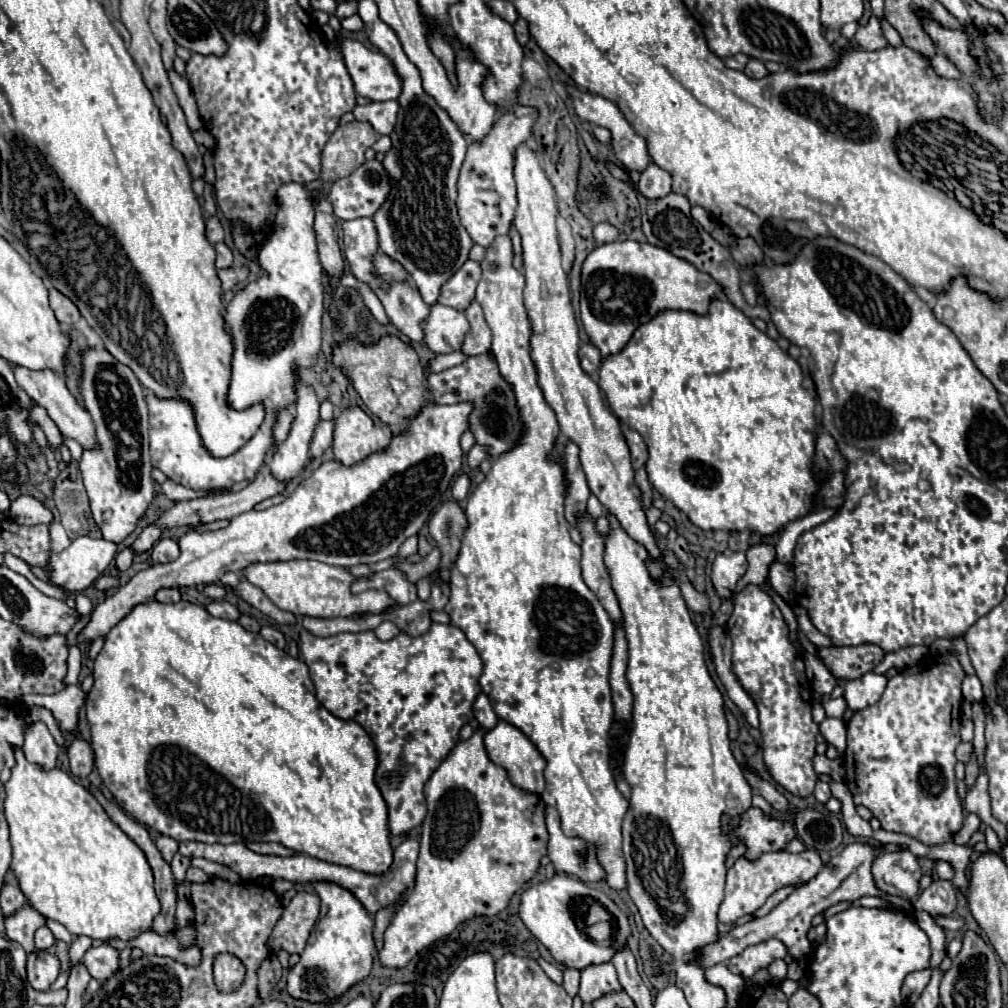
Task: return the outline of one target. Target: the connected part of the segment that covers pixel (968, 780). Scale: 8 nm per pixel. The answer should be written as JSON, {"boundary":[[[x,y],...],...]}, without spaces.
{"boundary":[[[971,754],[971,762],[965,766],[965,784],[967,784],[967,790],[971,790],[971,786],[975,784],[977,776],[979,776],[979,764],[977,764],[975,754]]]}

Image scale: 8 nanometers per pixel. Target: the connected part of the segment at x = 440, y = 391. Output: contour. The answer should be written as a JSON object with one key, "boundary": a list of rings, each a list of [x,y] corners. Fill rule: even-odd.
{"boundary":[[[485,352],[479,356],[469,356],[463,364],[453,366],[449,370],[443,370],[439,374],[429,374],[427,384],[433,392],[433,398],[437,404],[459,404],[469,402],[473,406],[469,414],[469,430],[475,436],[475,442],[487,448],[487,454],[491,460],[499,458],[501,454],[515,448],[523,436],[523,420],[521,412],[517,408],[515,392],[511,384],[499,374],[495,358]]]}

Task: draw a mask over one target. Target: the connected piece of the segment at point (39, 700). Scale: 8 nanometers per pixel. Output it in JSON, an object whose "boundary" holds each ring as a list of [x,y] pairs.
{"boundary":[[[79,684],[75,686],[67,686],[61,692],[55,694],[41,695],[41,694],[28,694],[19,696],[15,700],[20,704],[20,708],[26,711],[27,708],[36,706],[45,706],[53,712],[53,716],[59,722],[61,730],[73,730],[77,724],[77,714],[79,714],[79,706],[85,704],[85,694],[79,688]]]}

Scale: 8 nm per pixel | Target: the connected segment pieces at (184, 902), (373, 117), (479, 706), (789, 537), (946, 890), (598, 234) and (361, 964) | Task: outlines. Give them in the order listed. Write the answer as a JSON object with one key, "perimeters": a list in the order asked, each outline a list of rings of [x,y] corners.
{"perimeters":[[[[183,882],[179,886],[179,898],[177,898],[177,910],[175,910],[175,930],[191,924],[191,920],[193,920],[193,912],[191,912],[187,894],[189,894],[189,882]]],[[[397,100],[389,102],[369,102],[365,106],[357,106],[353,110],[355,120],[359,122],[369,122],[377,134],[389,134],[395,126],[395,116],[397,116],[399,104]]],[[[483,692],[473,702],[473,714],[475,714],[475,718],[479,720],[479,724],[483,728],[493,728],[497,724],[497,714],[493,712],[491,702],[489,702],[489,698]]],[[[823,508],[807,514],[805,517],[789,523],[781,532],[779,540],[775,545],[776,560],[789,564],[793,560],[793,552],[797,538],[805,531],[826,522],[835,514],[831,508]]],[[[935,878],[933,884],[919,894],[915,910],[929,912],[931,916],[949,916],[957,906],[957,894],[949,880]]],[[[595,224],[593,226],[593,238],[595,238],[597,244],[605,244],[607,240],[617,240],[619,230],[611,224]]],[[[313,882],[311,886],[321,898],[321,914],[317,918],[317,926],[311,930],[299,964],[289,970],[287,990],[293,998],[329,1002],[371,972],[375,954],[375,942],[371,940],[373,916],[347,888],[335,882]]]]}

